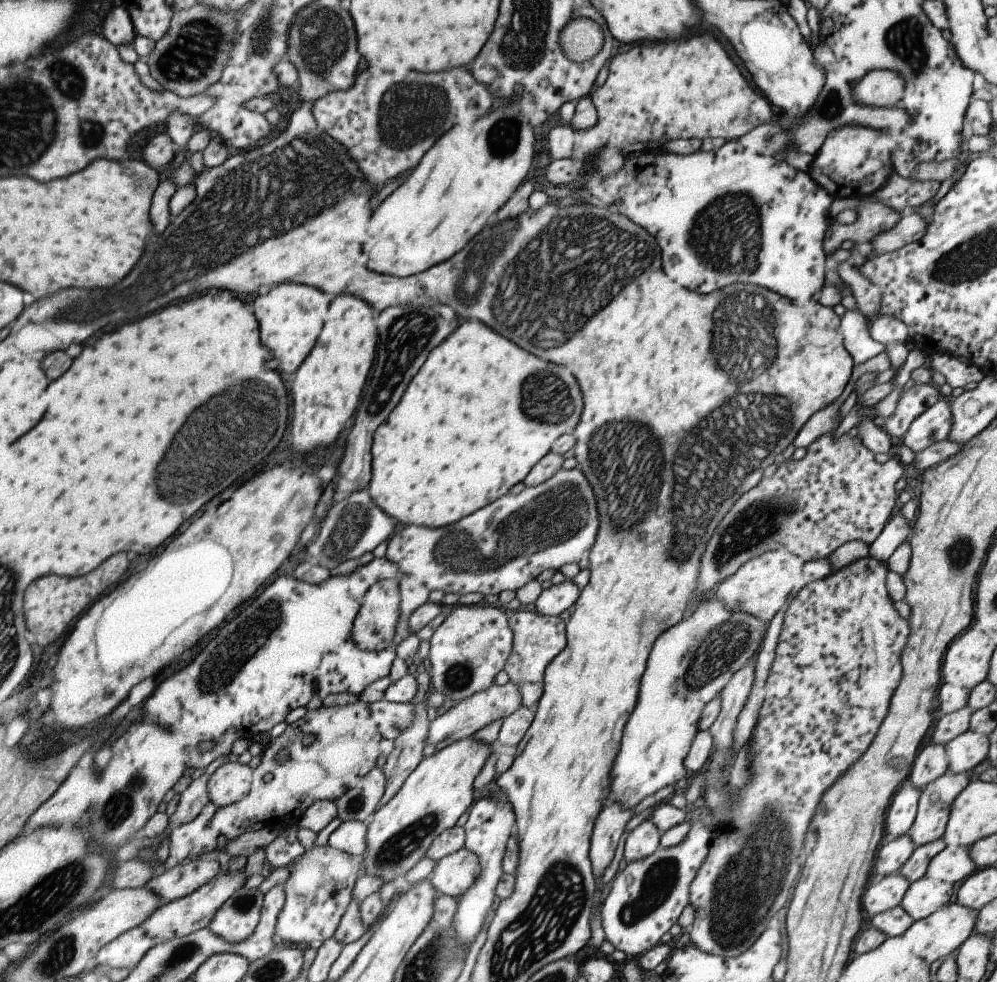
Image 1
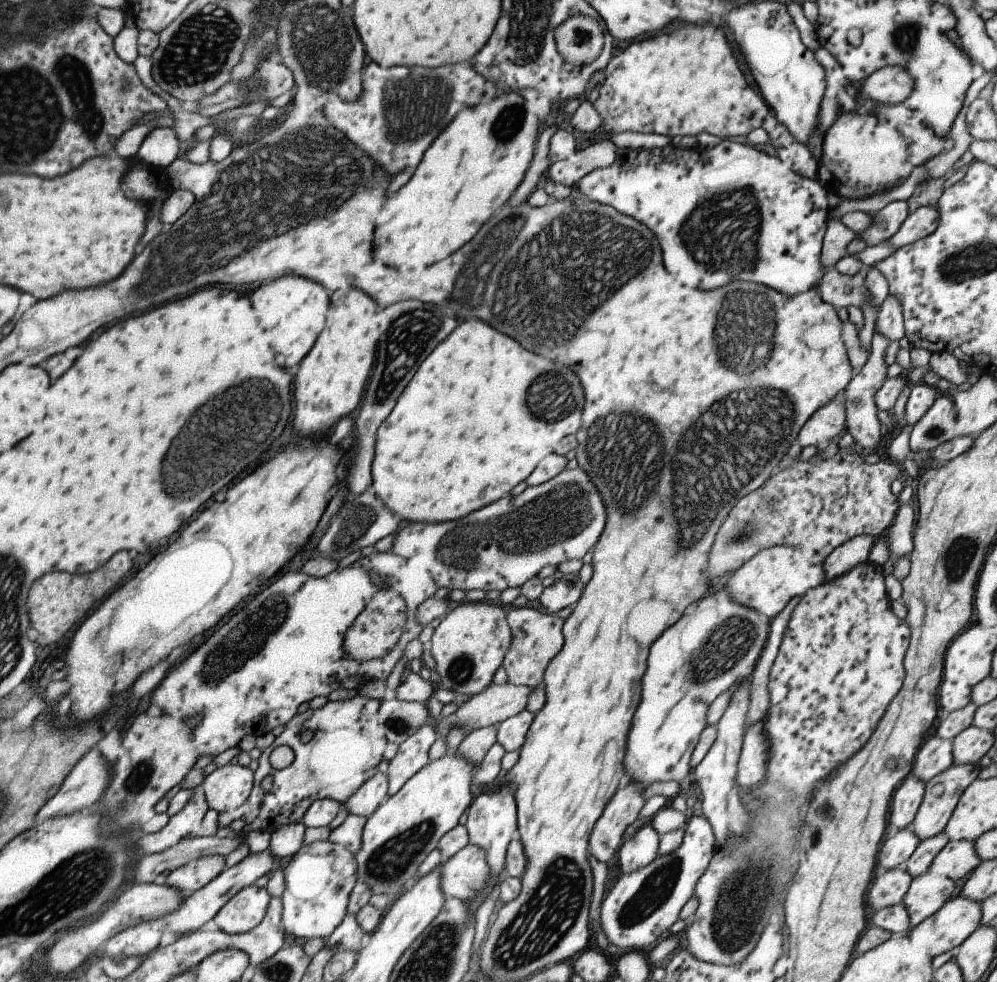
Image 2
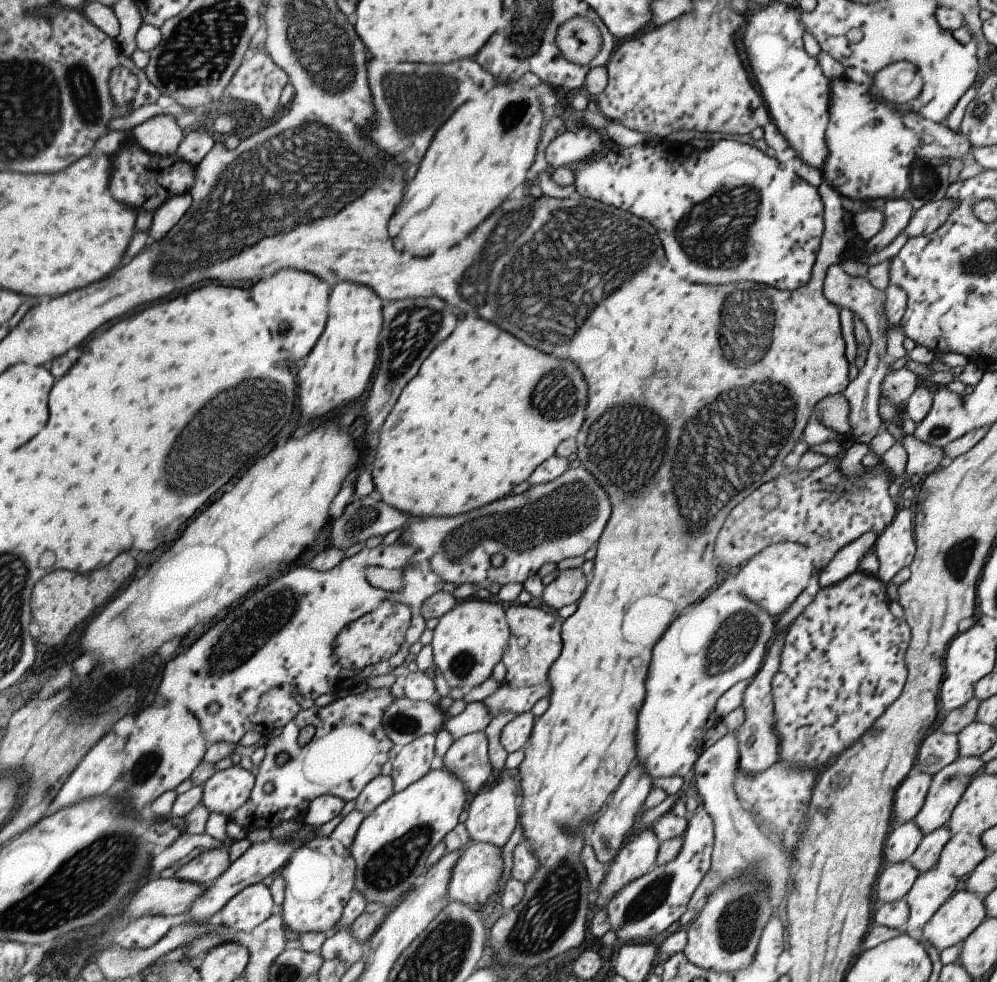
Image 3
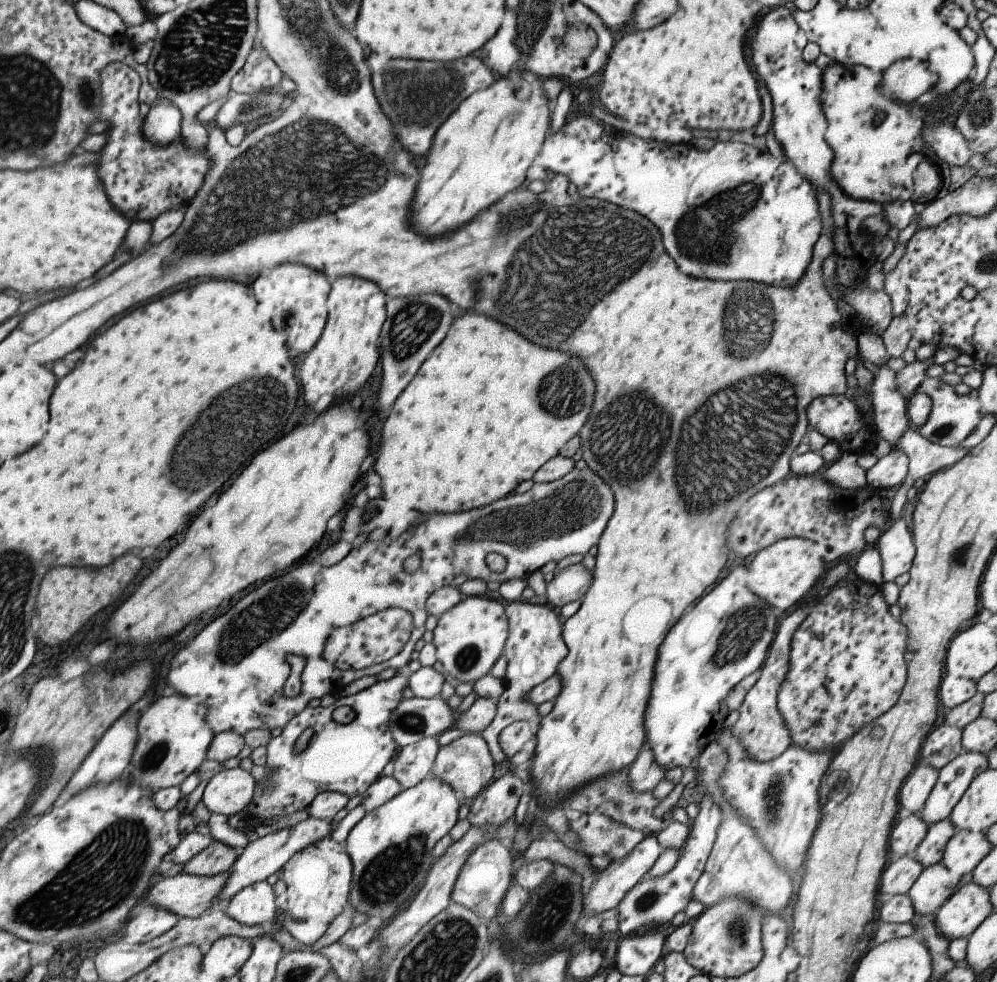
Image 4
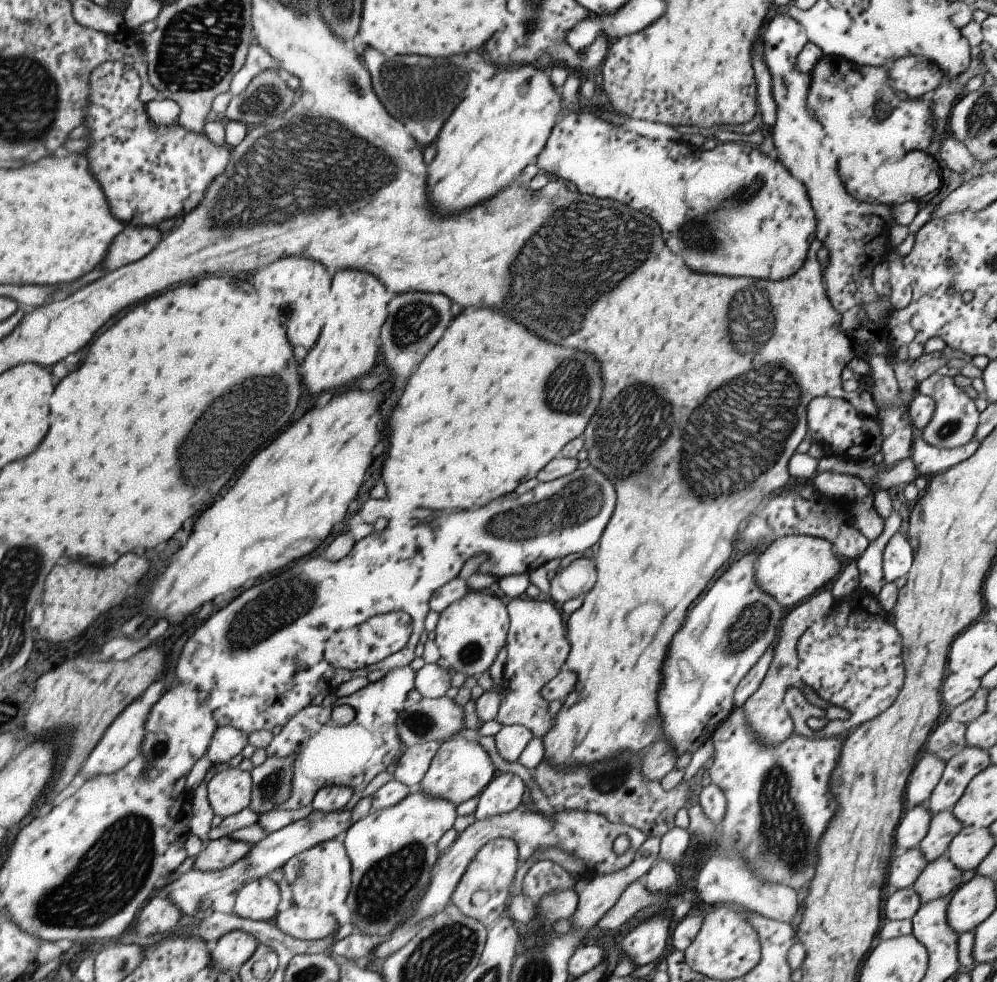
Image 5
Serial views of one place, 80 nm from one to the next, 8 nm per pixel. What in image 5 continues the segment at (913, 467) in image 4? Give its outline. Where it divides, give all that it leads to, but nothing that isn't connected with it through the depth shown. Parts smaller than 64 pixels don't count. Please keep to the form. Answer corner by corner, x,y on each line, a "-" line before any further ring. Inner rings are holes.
916,433
913,436
909,458
913,461
920,476
935,474
935,472
943,472
960,463
961,460
969,458
969,455
977,450
979,443
978,440
972,438
963,446
954,449
938,449
923,442
-
891,511
890,516
884,520
882,533
875,540
868,541
863,554
855,560
858,568
858,587
873,597
879,594
885,583
882,575
882,552
887,541
897,533
899,522
899,514

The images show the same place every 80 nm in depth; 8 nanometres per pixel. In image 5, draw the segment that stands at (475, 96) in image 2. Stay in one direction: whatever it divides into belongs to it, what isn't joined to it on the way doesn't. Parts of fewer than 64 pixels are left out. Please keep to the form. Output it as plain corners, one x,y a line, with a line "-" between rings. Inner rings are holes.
367,48
359,57
371,76
373,92
386,111
397,120
403,120
405,126
417,126
411,134
421,149
433,144
441,125
461,99
465,98
465,86
469,82
471,70
475,70
477,76
489,78
497,67
485,60
479,51
455,54
447,58
425,58
421,55
385,58
381,51

